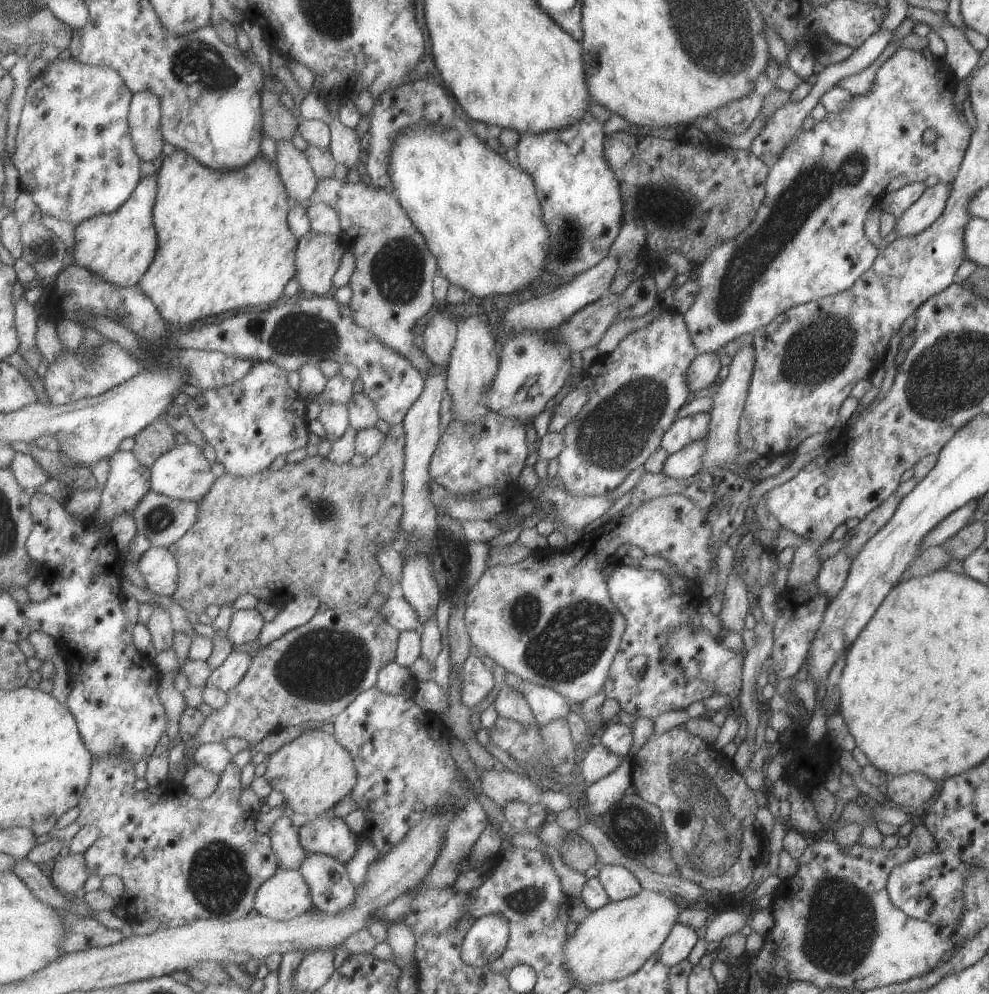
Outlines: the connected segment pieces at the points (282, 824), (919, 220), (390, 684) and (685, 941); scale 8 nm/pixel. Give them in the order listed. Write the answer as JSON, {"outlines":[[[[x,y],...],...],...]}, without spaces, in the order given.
{"outlines":[[[[279,817],[270,828],[272,847],[276,852],[281,869],[301,870],[308,857],[300,839],[300,829],[293,818]]],[[[938,181],[931,187],[925,187],[922,194],[901,215],[895,218],[896,223],[892,230],[892,237],[911,236],[927,228],[943,212],[947,197],[950,195],[952,183]]],[[[395,660],[383,668],[376,685],[383,692],[392,695],[406,694],[414,696],[418,686],[418,679],[409,672],[407,667],[401,666]]],[[[673,923],[657,950],[658,959],[667,966],[685,960],[697,939],[697,934],[692,928],[681,923]]]]}

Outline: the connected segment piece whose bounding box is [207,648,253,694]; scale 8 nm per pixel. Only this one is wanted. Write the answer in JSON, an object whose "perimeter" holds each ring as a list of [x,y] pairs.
{"perimeter":[[[237,648],[219,668],[211,673],[207,685],[216,686],[227,694],[245,678],[252,662],[253,658],[249,654],[243,652],[242,648]]]}

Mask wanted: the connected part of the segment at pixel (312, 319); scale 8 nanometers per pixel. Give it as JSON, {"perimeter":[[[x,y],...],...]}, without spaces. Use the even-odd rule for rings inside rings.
{"perimeter":[[[315,296],[313,298],[303,298],[296,304],[277,305],[272,308],[262,308],[260,312],[245,312],[227,318],[217,324],[205,324],[201,328],[191,328],[185,330],[183,334],[176,338],[176,334],[171,334],[172,342],[186,349],[203,349],[208,351],[221,351],[242,359],[255,361],[267,361],[281,365],[285,370],[299,371],[305,365],[319,365],[325,359],[336,360],[339,364],[353,364],[359,370],[359,377],[363,382],[363,392],[375,404],[380,412],[380,418],[391,426],[404,422],[411,407],[424,394],[426,378],[424,374],[408,358],[401,356],[395,349],[386,345],[382,340],[365,327],[361,327],[355,320],[353,309],[350,303],[341,304],[335,296]]]}

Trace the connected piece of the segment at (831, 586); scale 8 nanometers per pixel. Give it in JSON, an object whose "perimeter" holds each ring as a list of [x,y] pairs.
{"perimeter":[[[837,552],[821,563],[815,582],[817,590],[828,602],[837,596],[838,590],[844,585],[850,562],[843,553]]]}

